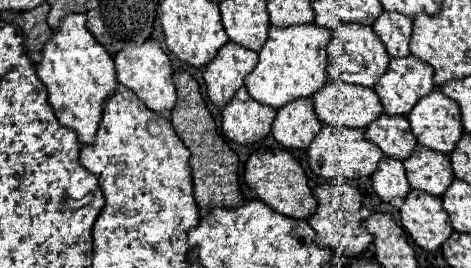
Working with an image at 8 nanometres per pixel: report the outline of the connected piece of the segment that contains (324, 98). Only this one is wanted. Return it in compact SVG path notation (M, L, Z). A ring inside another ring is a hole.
M329 80L323 90L313 96L315 114L323 124L339 128L365 130L383 114L379 96L373 88L359 88L355 84L335 84Z

